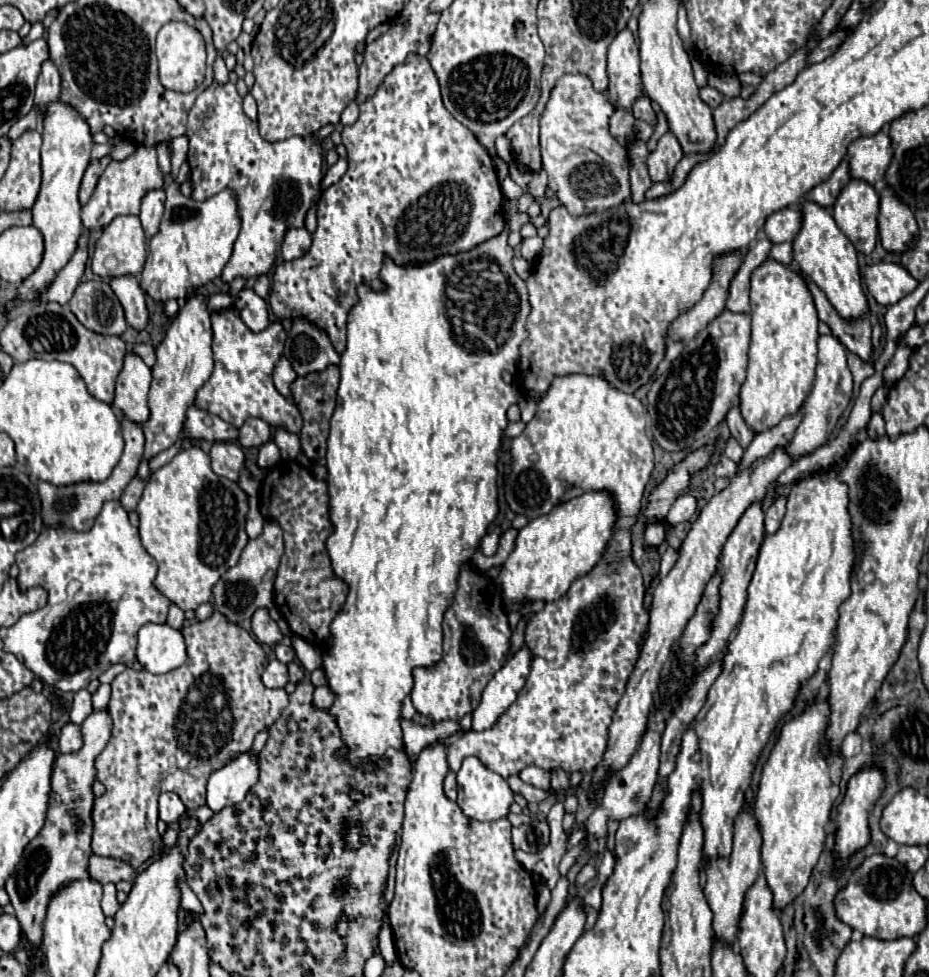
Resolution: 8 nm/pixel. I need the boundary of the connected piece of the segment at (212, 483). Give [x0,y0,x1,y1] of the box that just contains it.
[137,446,249,610]

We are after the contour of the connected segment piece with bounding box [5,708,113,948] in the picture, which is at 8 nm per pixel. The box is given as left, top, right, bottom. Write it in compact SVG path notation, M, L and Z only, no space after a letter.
M93 710L85 722L81 724L83 748L71 754L59 754L55 762L55 770L51 776L51 794L49 808L45 816L45 824L41 832L29 842L25 848L19 866L13 876L7 880L5 890L15 908L15 916L21 924L21 932L31 948L39 948L43 942L43 922L45 910L53 896L53 892L67 884L69 880L87 878L85 876L85 860L89 860L91 852L91 834L93 834L93 780L95 780L95 758L101 754L111 736L111 716L105 710Z

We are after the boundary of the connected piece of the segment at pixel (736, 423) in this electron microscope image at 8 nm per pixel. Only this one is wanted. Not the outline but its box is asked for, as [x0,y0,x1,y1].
[725,408,755,450]

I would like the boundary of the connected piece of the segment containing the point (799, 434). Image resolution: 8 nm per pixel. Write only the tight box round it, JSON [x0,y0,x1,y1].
[789,336,853,458]

